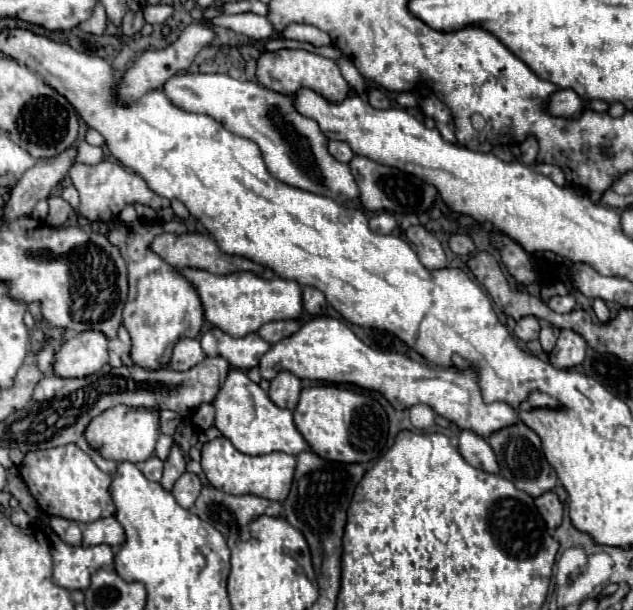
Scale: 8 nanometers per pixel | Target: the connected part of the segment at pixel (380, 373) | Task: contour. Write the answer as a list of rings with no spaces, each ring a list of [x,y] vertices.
[[[331,317],[311,319],[305,325],[301,325],[301,329],[293,337],[275,343],[261,357],[259,369],[261,369],[261,377],[267,381],[275,379],[283,371],[289,371],[299,379],[325,381],[325,383],[349,383],[361,389],[379,391],[397,411],[423,403],[429,405],[437,415],[455,423],[459,429],[469,429],[479,437],[491,437],[493,433],[519,423],[519,411],[563,409],[563,405],[557,399],[541,391],[531,391],[529,397],[517,409],[503,401],[485,403],[479,389],[477,367],[461,359],[459,355],[453,357],[451,367],[423,365],[401,353],[371,349],[361,339],[357,339],[355,333],[343,321]]]

